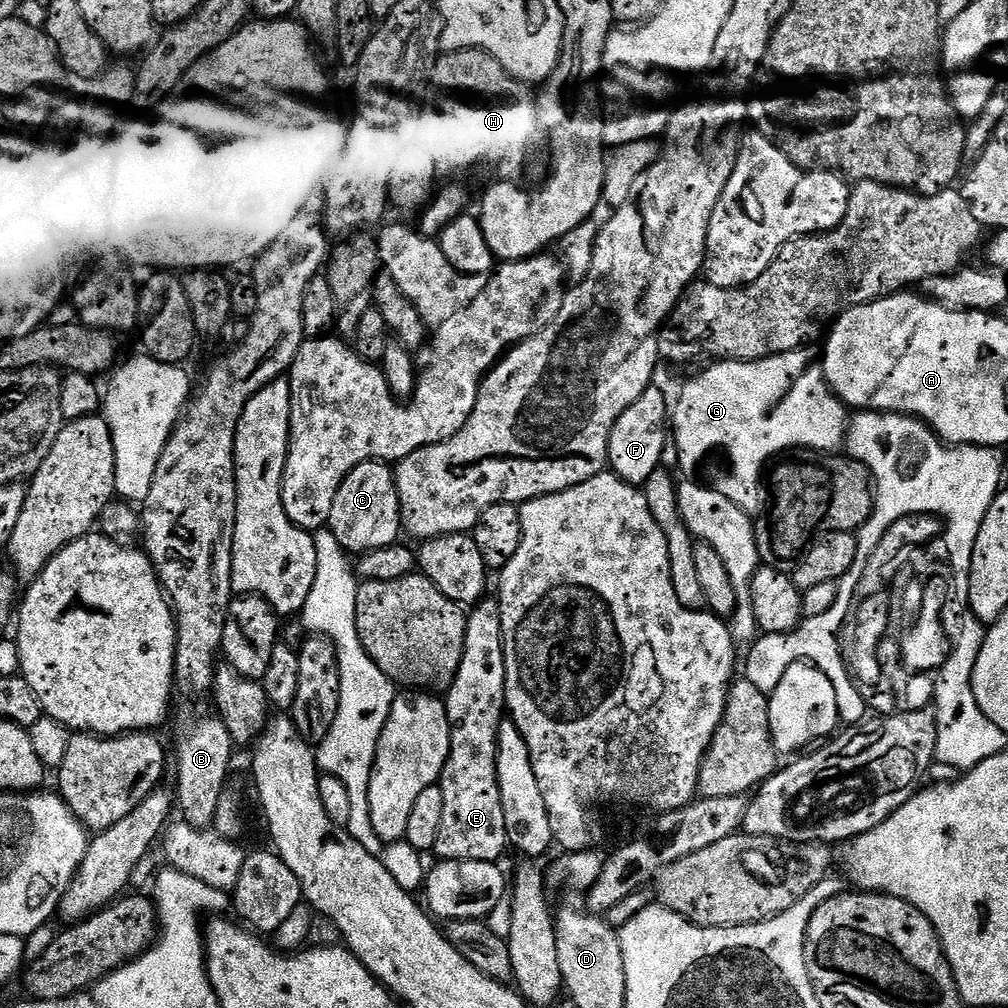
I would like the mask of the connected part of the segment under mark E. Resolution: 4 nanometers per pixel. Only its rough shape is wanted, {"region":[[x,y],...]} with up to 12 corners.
{"region":[[500,605],[467,613],[446,703],[440,860],[509,847],[498,786]]}

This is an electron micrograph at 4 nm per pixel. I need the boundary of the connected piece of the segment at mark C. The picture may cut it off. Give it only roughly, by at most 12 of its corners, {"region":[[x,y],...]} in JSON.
{"region":[[354,466],[334,494],[327,531],[345,553],[402,536],[396,473]]}

